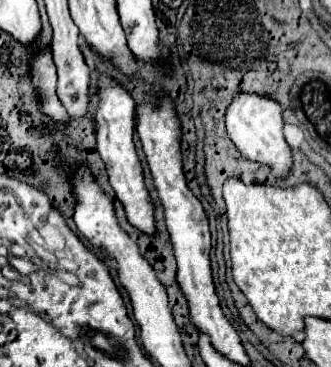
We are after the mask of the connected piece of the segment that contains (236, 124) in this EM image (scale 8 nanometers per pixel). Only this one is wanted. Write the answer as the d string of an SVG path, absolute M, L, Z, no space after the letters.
M241 93L233 99L233 103L227 109L227 133L229 139L237 145L239 153L251 161L265 163L271 167L271 173L275 179L285 179L291 173L293 167L293 155L291 147L287 145L283 137L283 109L279 103L257 97L255 93Z

